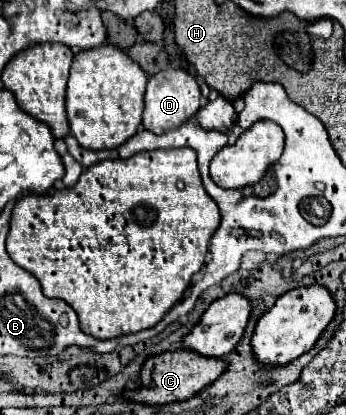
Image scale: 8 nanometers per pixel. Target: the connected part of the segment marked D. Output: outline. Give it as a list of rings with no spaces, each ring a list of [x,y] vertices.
[[[167,68],[161,70],[161,74],[155,74],[149,78],[147,92],[145,92],[145,112],[143,112],[143,126],[145,130],[153,134],[163,134],[167,130],[179,128],[183,122],[193,118],[201,106],[201,90],[197,80],[185,72]]]

